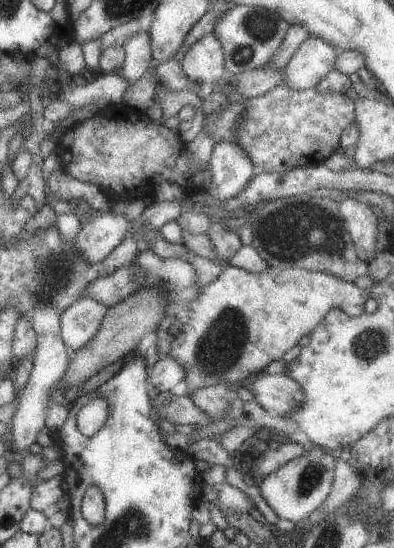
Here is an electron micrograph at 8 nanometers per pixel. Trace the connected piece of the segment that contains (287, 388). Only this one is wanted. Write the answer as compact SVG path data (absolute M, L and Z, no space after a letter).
M253 373L247 377L247 391L253 395L253 401L267 411L269 417L283 417L301 401L301 387L285 373Z

